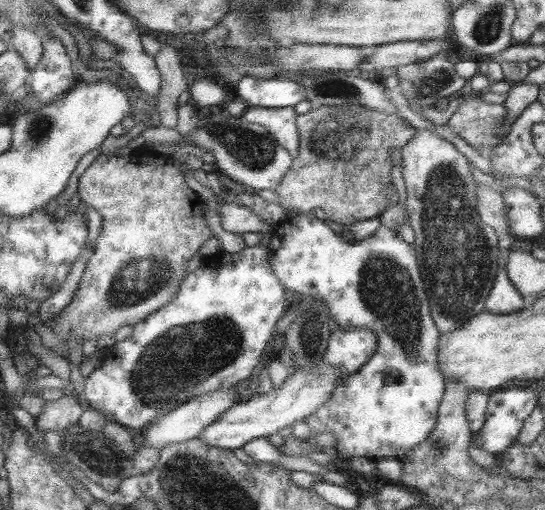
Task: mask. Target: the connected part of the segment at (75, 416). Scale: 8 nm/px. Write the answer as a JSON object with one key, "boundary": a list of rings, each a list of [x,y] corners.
{"boundary":[[[74,399],[45,401],[41,413],[35,418],[35,425],[43,431],[61,431],[80,423],[85,409]]]}

